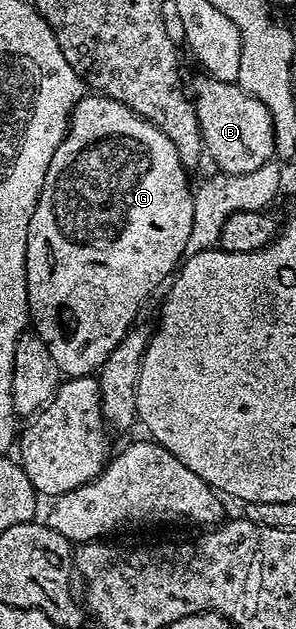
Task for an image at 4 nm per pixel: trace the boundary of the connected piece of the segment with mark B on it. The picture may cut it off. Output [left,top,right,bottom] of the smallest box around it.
[193,75,276,174]

